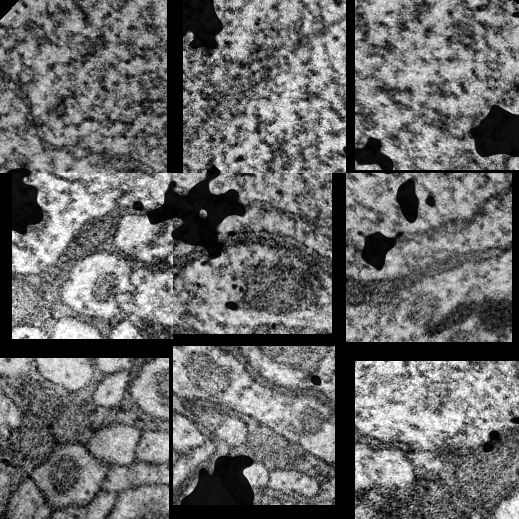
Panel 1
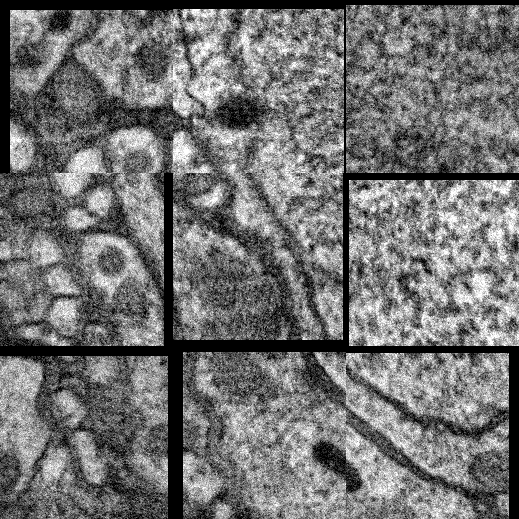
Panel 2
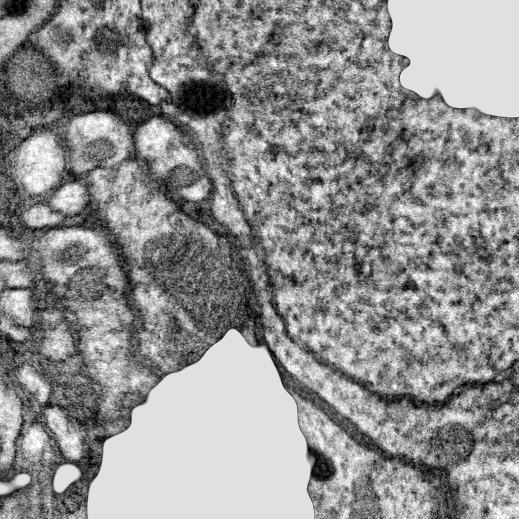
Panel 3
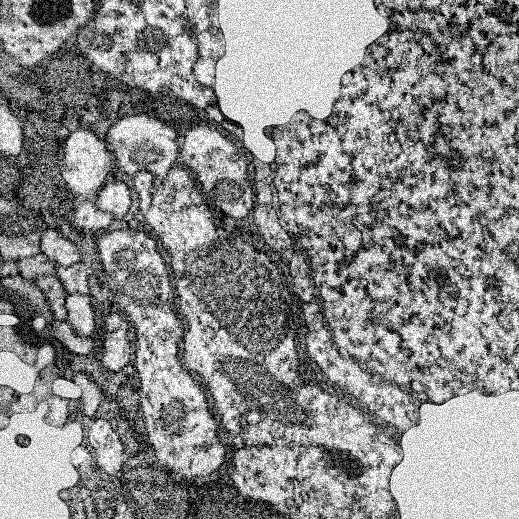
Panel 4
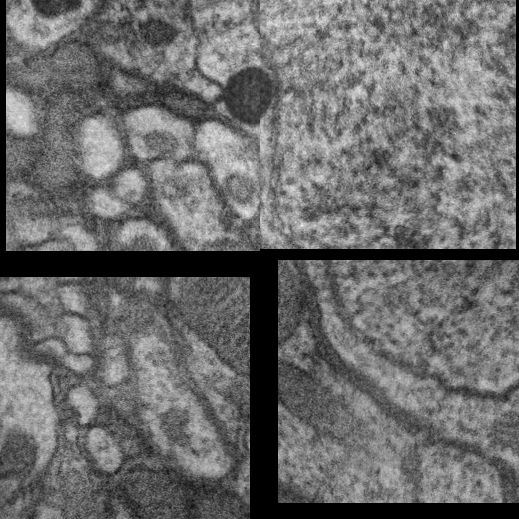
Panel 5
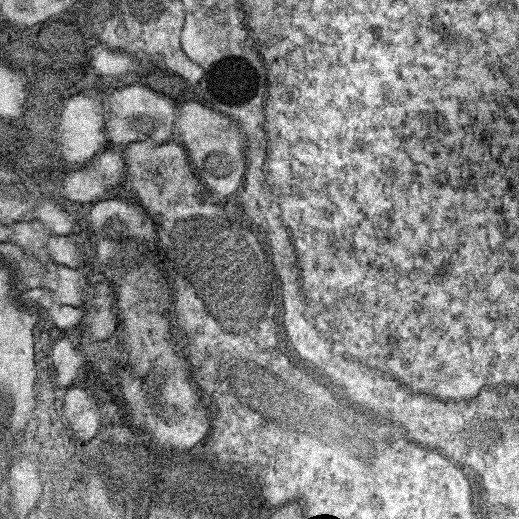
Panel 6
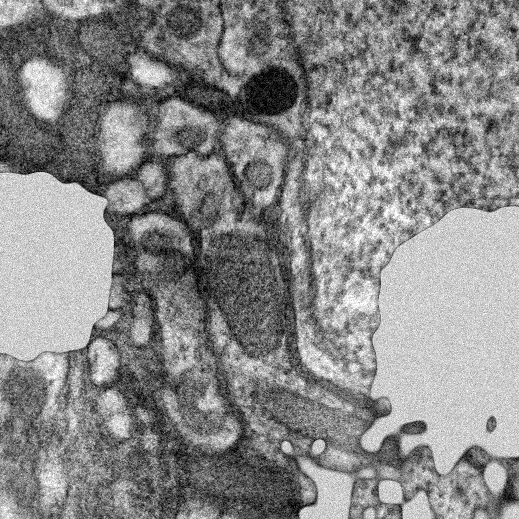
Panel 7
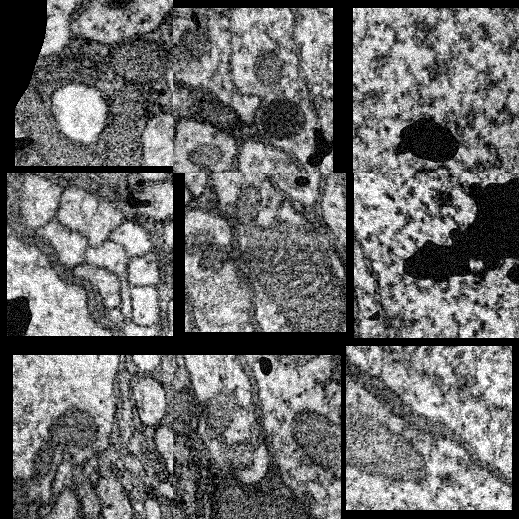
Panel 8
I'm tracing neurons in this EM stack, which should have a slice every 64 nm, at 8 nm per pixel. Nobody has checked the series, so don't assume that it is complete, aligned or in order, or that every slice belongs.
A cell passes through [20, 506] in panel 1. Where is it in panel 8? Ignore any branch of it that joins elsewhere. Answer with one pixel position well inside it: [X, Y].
[41, 196]

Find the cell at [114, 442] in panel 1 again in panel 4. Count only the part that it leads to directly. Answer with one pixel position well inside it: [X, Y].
[64, 252]

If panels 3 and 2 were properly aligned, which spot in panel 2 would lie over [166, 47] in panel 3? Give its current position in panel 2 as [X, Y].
[208, 60]

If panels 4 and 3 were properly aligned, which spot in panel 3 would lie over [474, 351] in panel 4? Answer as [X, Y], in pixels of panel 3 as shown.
[431, 339]

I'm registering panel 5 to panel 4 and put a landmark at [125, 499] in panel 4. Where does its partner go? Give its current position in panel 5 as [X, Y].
[122, 500]

